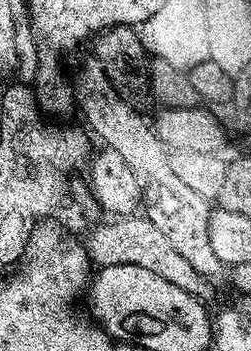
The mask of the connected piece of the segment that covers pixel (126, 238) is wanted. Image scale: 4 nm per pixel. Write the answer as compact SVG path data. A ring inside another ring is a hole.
M130 216L120 220L109 220L106 226L95 227L90 232L89 239L84 239L83 245L85 251L89 253L90 263L94 267L135 264L135 268L147 268L147 272L155 272L155 276L163 276L163 280L175 284L175 288L183 288L188 294L204 295L205 282L207 282L206 275L195 272L195 268L191 268L191 264L187 264L187 260L183 260L183 256L179 256L179 252L175 252L171 248L171 244L167 244L167 239L159 233L159 228L155 228L155 224L151 224L149 219L144 216Z

